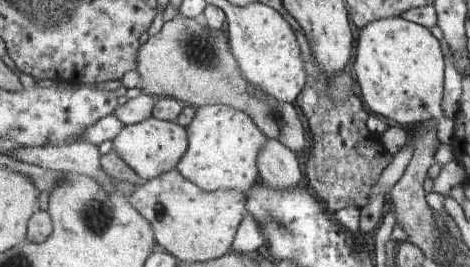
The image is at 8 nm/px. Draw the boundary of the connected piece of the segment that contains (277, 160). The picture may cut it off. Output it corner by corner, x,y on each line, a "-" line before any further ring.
267,139
267,145
263,147
263,152
259,153
259,169
261,180
265,181
271,189
293,189
305,177
301,171
301,161
297,153
277,139

